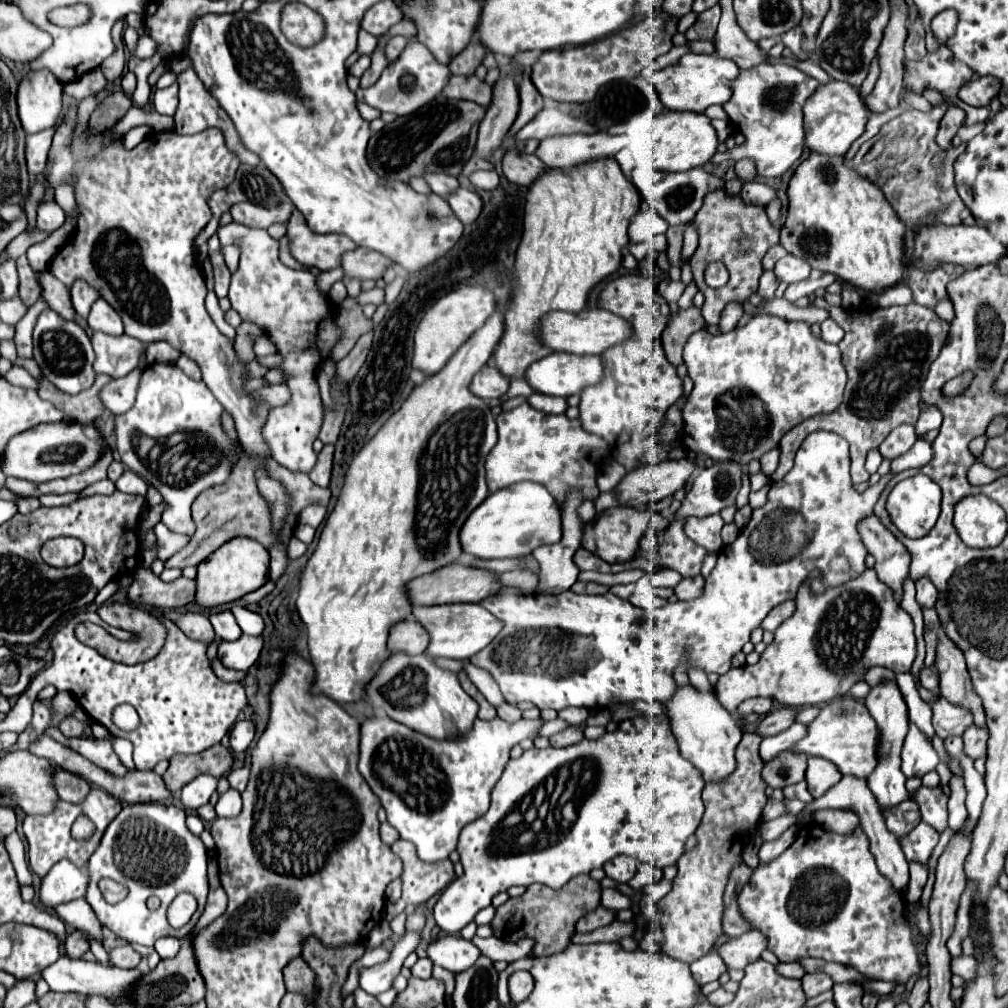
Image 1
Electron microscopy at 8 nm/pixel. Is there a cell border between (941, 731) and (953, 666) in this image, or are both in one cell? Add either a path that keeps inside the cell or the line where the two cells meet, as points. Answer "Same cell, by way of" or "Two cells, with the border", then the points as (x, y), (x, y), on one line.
Two cells, with the border (940, 695), (944, 696), (946, 699), (948, 699), (948, 701), (951, 701), (952, 703), (960, 704), (962, 707), (968, 708), (973, 713), (974, 724)

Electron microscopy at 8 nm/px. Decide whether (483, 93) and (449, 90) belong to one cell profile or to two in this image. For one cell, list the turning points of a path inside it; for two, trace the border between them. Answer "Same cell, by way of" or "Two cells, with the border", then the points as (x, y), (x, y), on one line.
Same cell, by way of (466, 88)

